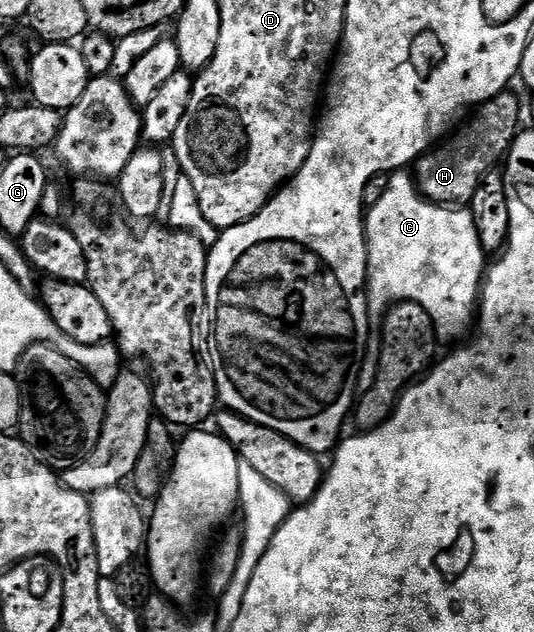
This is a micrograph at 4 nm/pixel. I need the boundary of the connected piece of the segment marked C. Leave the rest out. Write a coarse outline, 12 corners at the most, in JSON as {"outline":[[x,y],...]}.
{"outline":[[410,172],[365,213],[367,315],[412,301],[451,341],[477,317],[470,208]]}

